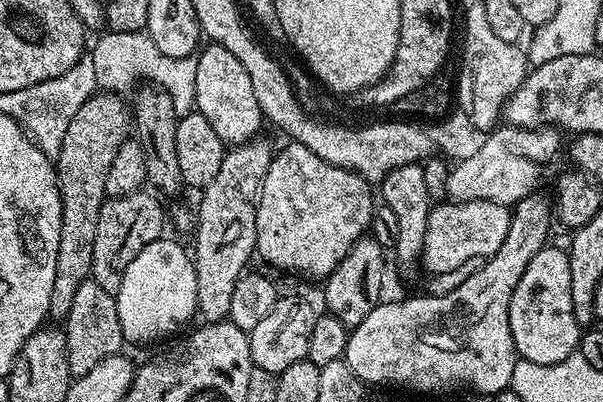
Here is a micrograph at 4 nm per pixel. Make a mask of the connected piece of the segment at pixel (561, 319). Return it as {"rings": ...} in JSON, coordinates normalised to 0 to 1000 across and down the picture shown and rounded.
{"rings":[[[904,612],[879,642],[879,662],[872,662],[872,682],[859,692],[859,711],[852,711],[852,731],[846,741],[846,831],[852,841],[856,883],[861,893],[884,905],[917,905],[932,900],[932,891],[950,883],[962,863],[965,811],[952,791],[952,751],[945,751],[945,652],[940,624]]]}

